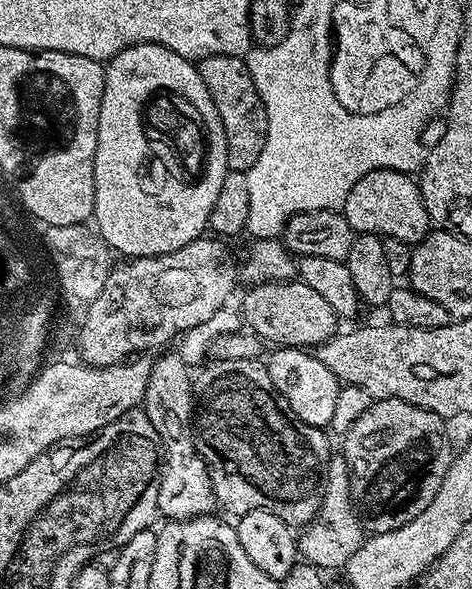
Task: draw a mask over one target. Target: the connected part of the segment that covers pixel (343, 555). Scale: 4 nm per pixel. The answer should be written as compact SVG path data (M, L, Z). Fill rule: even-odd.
M330 457L329 465L325 467L321 506L317 510L317 515L300 531L297 538L300 557L308 565L316 566L322 572L340 571L349 563L351 556L355 556L366 537L367 531L353 510L353 501L349 495L349 469L344 457Z

